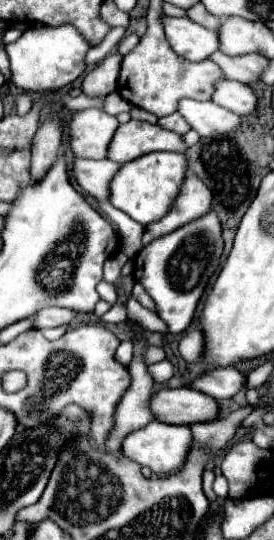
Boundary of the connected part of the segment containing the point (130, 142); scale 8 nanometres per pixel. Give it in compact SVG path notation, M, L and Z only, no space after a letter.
M130 120L118 126L118 132L108 146L108 160L114 162L130 162L136 156L168 150L168 152L184 152L186 146L176 132L164 130L158 124L148 124L140 120Z

